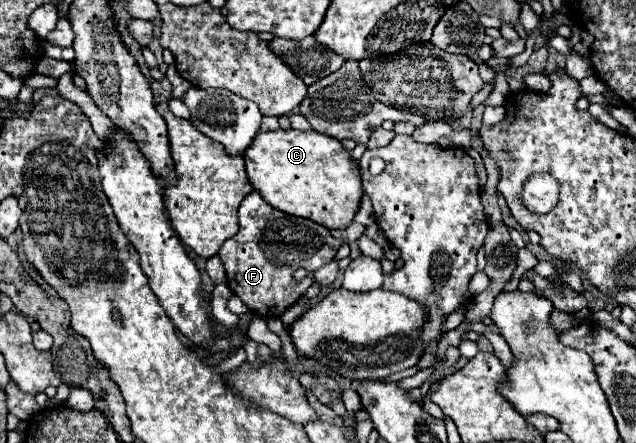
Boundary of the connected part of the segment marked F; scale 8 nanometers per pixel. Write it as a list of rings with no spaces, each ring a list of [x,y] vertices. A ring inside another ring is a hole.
[[[256,190],[242,200],[238,214],[238,234],[226,240],[218,252],[226,268],[230,284],[228,288],[260,318],[278,318],[286,308],[300,300],[312,284],[310,276],[296,282],[294,272],[298,268],[314,272],[316,268],[322,268],[324,264],[332,262],[340,248],[340,242],[330,234],[328,228],[312,220],[296,218],[272,208],[262,200],[262,196]]]

